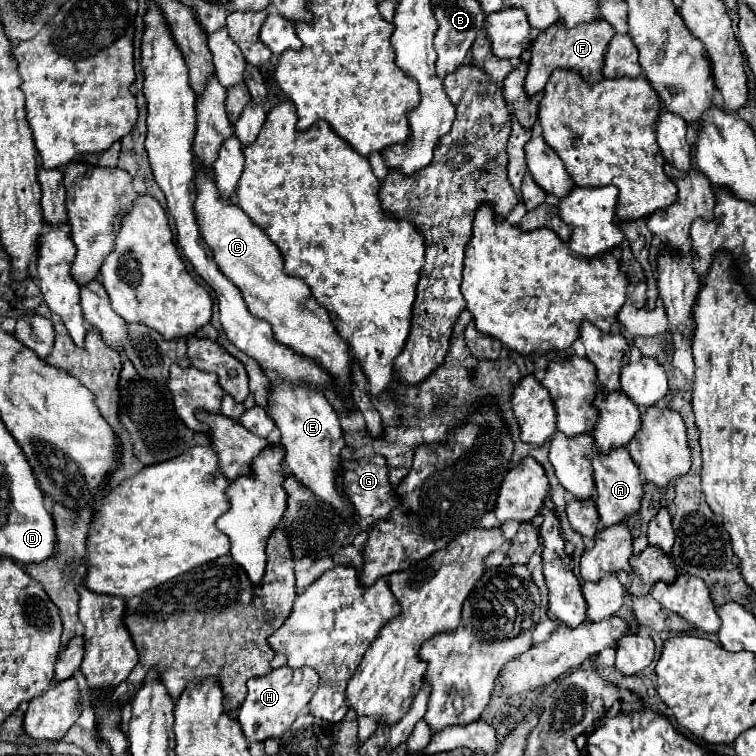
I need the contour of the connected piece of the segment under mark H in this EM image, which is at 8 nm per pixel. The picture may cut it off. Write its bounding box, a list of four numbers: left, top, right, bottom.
[237,666,319,742]

